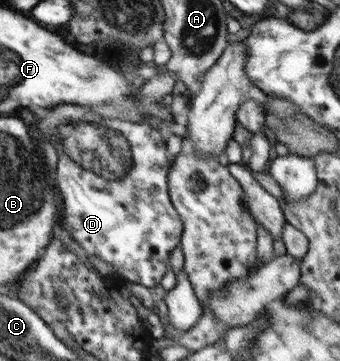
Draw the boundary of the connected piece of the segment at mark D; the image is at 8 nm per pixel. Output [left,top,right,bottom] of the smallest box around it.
[38,104,183,290]

